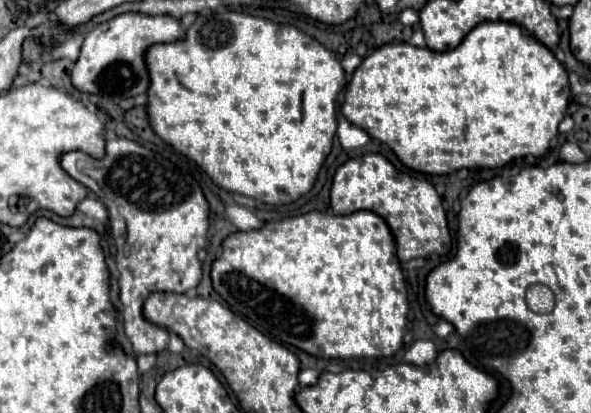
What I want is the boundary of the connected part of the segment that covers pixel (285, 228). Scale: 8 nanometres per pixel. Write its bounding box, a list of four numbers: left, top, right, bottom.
[211,211,407,359]

